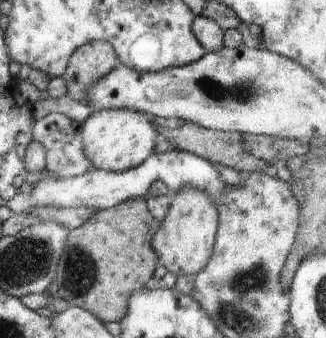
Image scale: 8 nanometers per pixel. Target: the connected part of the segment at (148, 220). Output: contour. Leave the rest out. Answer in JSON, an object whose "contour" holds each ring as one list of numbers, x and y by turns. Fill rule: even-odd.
{"contour":[[134,197,109,209,97,210,78,228,70,229,55,277,56,297,91,312,99,321,121,322,129,298,144,289,159,265,151,245,160,222,154,218,144,197]]}

